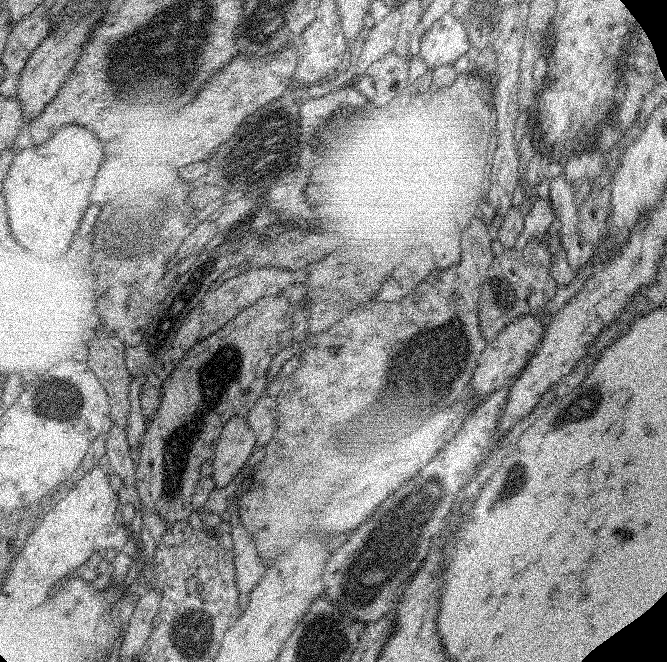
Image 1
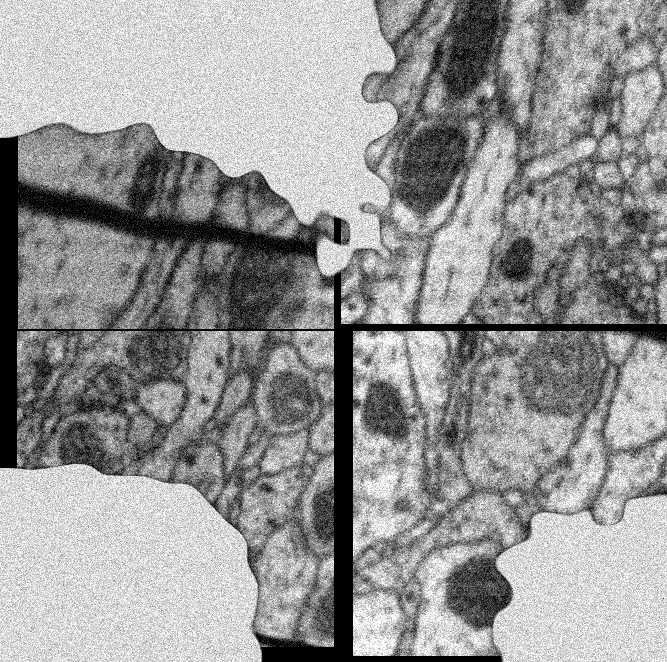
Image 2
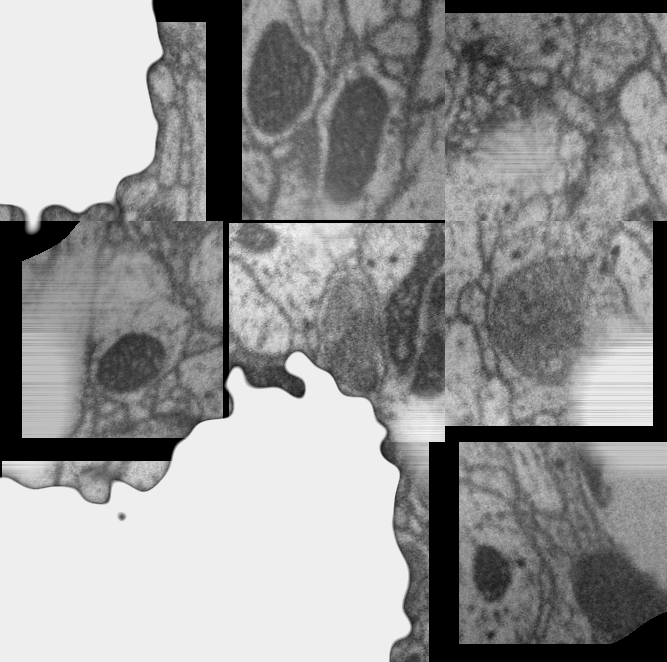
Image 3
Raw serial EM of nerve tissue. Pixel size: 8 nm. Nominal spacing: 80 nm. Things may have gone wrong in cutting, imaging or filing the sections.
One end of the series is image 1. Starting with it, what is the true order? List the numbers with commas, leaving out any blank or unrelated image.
1, 2, 3

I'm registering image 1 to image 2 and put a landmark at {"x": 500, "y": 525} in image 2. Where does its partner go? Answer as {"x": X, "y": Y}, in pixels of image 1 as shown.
{"x": 84, "y": 350}

